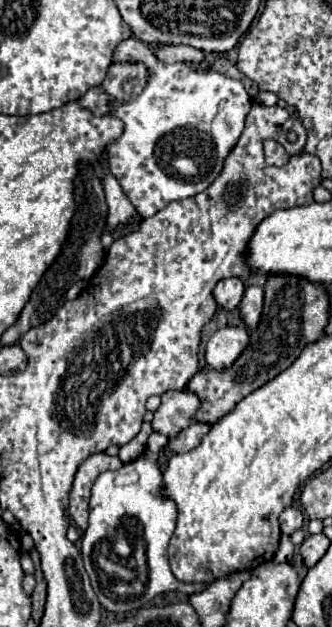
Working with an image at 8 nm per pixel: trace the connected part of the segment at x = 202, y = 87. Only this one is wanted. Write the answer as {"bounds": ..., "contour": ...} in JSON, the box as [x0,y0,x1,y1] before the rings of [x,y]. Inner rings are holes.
{"bounds":[107,37,253,219],"contour":[[[135,37],[125,39],[115,49],[113,61],[141,61],[151,69],[151,79],[143,93],[131,103],[123,103],[117,109],[113,109],[115,117],[119,117],[125,123],[125,131],[113,145],[107,147],[111,173],[117,177],[129,201],[137,207],[141,219],[147,219],[161,211],[167,203],[193,197],[213,183],[213,179],[219,175],[223,167],[227,153],[235,147],[245,129],[245,117],[253,101],[247,95],[241,81],[229,79],[211,69],[195,69],[189,63],[163,63],[143,41]]]}

